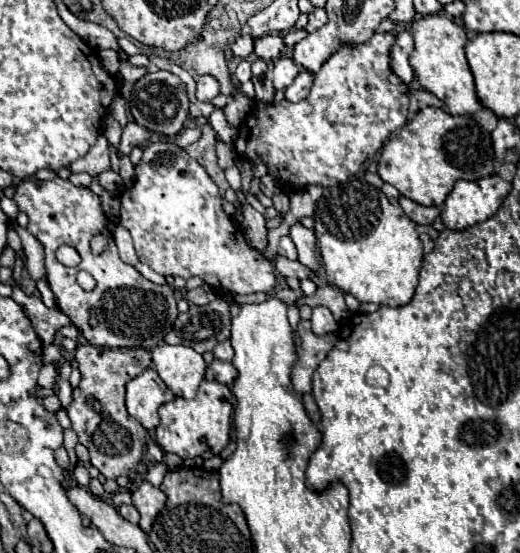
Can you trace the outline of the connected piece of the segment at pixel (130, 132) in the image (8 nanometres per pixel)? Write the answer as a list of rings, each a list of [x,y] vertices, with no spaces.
[[[130,122],[130,124],[126,124],[126,126],[122,128],[122,138],[120,138],[118,150],[120,150],[124,156],[128,156],[134,146],[144,146],[148,140],[150,140],[150,132],[148,132],[146,128],[138,126],[136,122]]]

